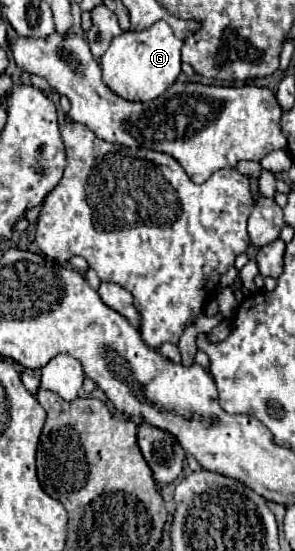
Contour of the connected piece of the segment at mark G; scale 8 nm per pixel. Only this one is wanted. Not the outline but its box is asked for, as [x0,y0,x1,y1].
[100,22,182,102]

